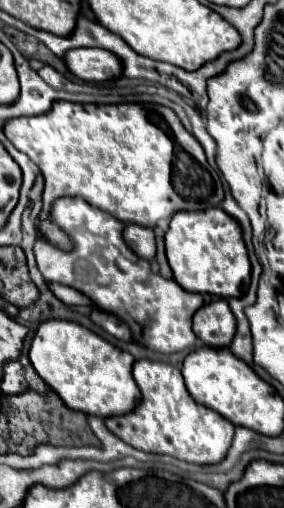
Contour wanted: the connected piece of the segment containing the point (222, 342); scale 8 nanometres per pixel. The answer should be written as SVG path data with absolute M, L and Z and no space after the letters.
M213 300L193 316L195 336L211 348L227 348L235 334L235 316L225 300Z

